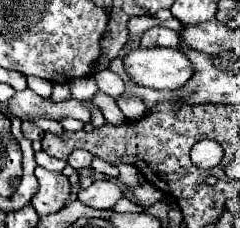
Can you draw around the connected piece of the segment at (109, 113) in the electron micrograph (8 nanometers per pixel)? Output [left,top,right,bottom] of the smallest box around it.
[95,92,127,126]

